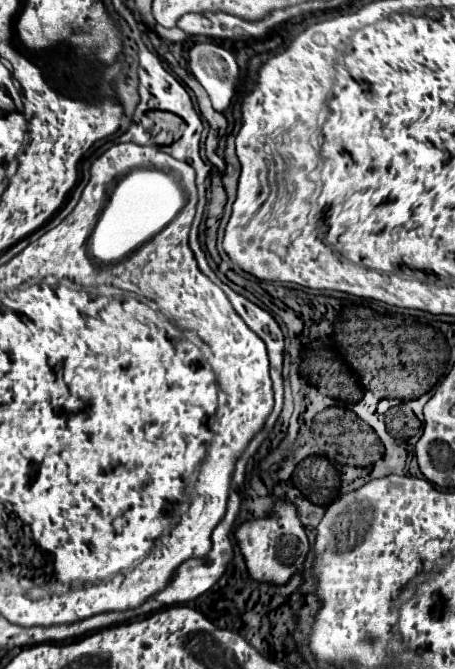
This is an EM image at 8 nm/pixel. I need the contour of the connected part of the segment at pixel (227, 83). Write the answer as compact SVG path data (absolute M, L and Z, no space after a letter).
M213 42L196 43L189 53L191 73L209 93L213 109L223 113L235 95L239 65L235 54Z

